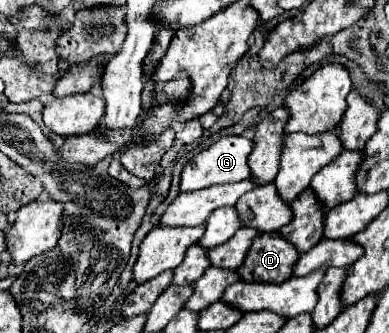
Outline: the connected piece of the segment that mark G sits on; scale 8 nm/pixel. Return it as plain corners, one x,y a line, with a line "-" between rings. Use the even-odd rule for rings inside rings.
230,135
222,137
216,141
212,147
206,151
194,155
182,169
182,181
180,181
180,191
190,193
190,191
200,191
212,185
220,183
238,183
248,179
248,151
252,151
252,141
248,141
242,135

